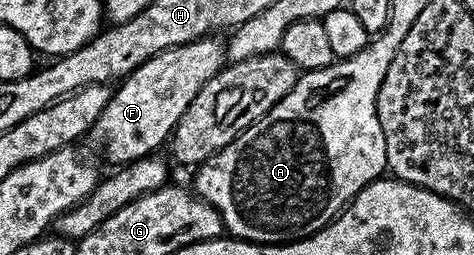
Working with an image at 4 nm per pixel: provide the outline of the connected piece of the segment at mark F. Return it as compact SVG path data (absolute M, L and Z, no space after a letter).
M216 37L196 39L150 57L138 69L119 80L117 91L108 96L106 109L93 125L90 135L104 146L104 155L112 165L127 165L136 159L147 159L159 152L160 146L169 142L182 113L198 97L202 85L219 73L226 63L226 47Z

